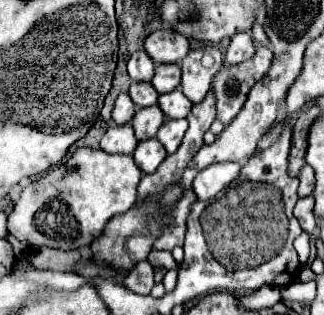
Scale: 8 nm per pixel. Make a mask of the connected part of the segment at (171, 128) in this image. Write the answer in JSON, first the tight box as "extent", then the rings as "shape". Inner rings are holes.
{"extent":[157,119,187,153],"shape":[[[165,119],[161,129],[157,131],[157,139],[163,143],[163,147],[169,153],[175,153],[177,147],[181,145],[181,139],[187,131],[187,119]]]}

